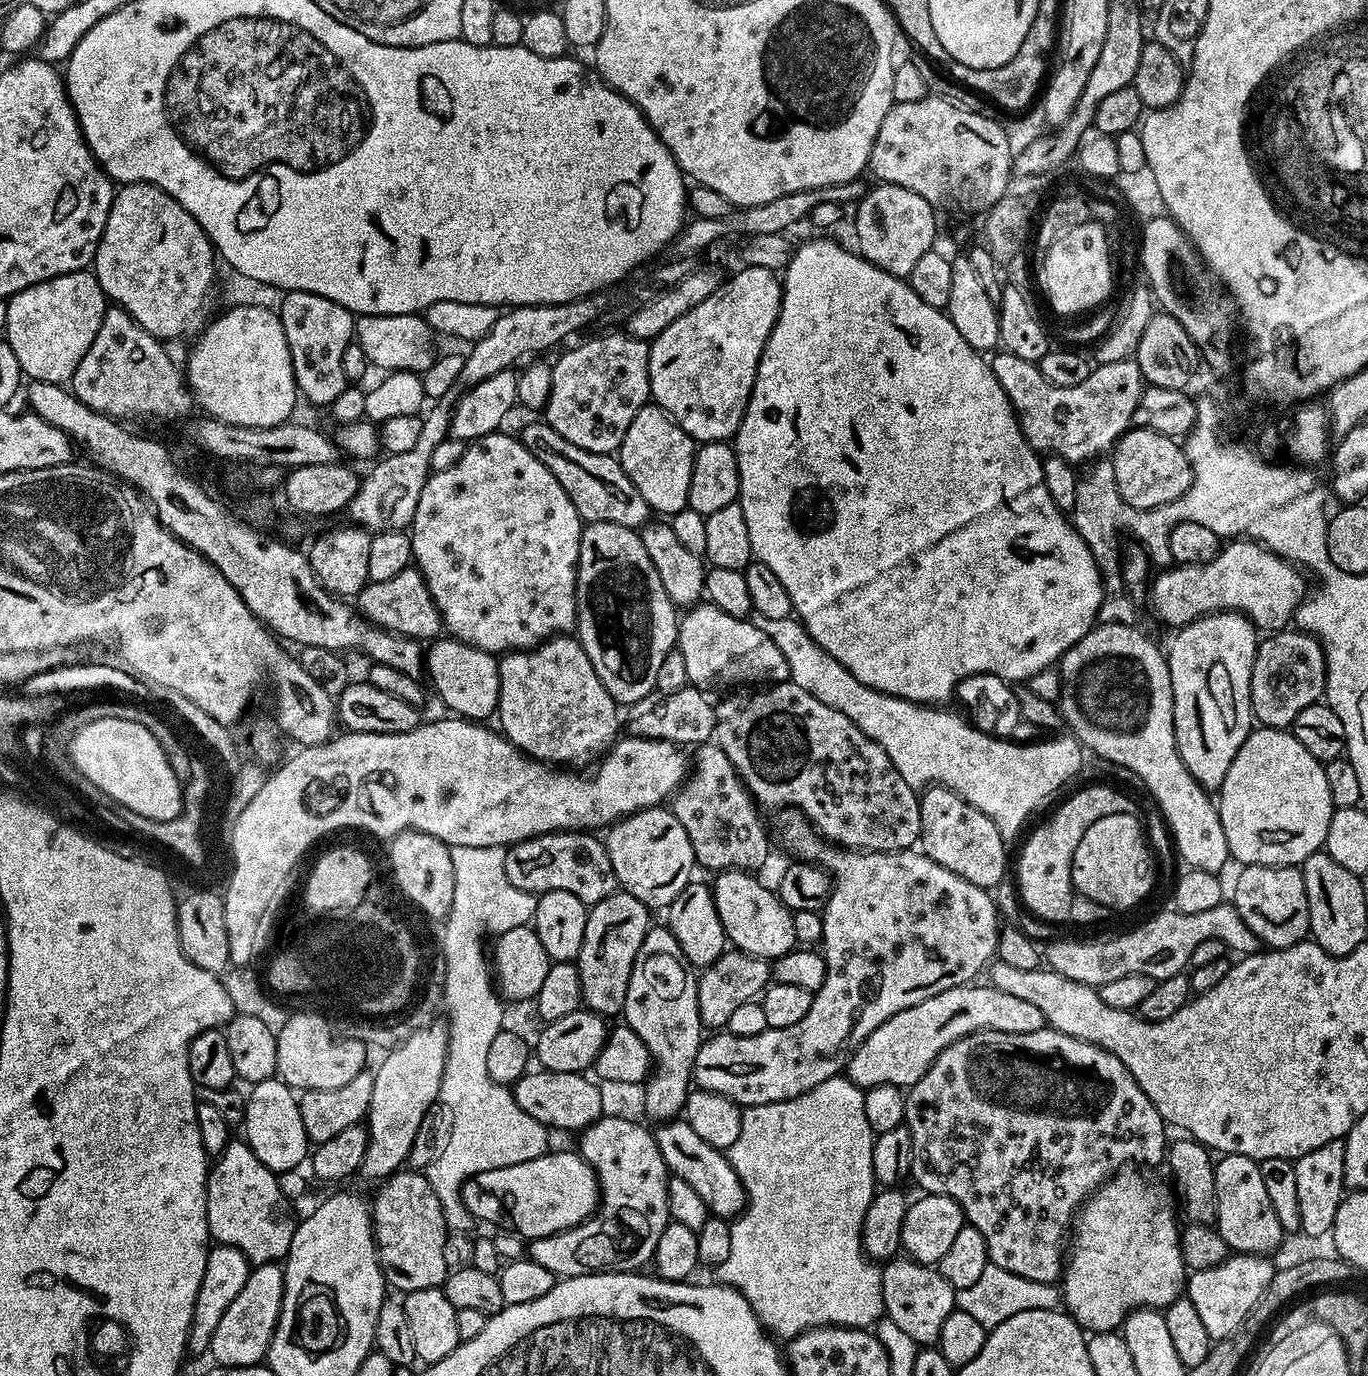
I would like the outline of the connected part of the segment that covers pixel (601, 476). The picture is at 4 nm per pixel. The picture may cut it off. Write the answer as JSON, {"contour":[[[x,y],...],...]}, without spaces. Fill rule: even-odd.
{"contour":[[[536,418],[533,424],[525,426],[518,432],[518,439],[524,443],[526,450],[558,478],[562,490],[574,502],[574,510],[578,510],[581,521],[614,522],[618,526],[641,529],[650,520],[650,509],[646,498],[638,494],[638,490],[630,482],[630,478],[622,470],[619,459],[607,452],[591,452],[582,450],[582,446],[574,446],[574,442],[566,442],[558,430]]]}

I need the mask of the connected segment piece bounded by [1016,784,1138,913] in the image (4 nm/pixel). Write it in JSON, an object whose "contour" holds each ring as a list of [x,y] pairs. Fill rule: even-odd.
{"contour":[[[1092,784],[1089,788],[1080,788],[1073,796],[1068,796],[1052,812],[1049,820],[1044,820],[1028,836],[1024,849],[1020,852],[1020,861],[1016,864],[1016,880],[1020,883],[1020,896],[1024,899],[1025,909],[1031,913],[1038,908],[1038,882],[1046,878],[1046,864],[1058,864],[1058,858],[1074,858],[1074,850],[1078,850],[1078,842],[1082,842],[1082,834],[1098,822],[1098,818],[1106,818],[1110,814],[1137,815],[1136,804],[1124,792],[1115,792],[1104,784]]]}

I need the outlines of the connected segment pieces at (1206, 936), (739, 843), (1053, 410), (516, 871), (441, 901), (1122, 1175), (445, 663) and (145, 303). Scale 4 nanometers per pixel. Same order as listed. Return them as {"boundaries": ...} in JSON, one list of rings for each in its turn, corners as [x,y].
{"boundaries":[[[[1223,902],[1201,913],[1182,913],[1177,910],[1160,912],[1145,924],[1121,936],[1112,936],[1109,940],[1056,940],[1049,946],[1048,952],[1046,948],[1046,964],[1053,972],[1098,990],[1106,982],[1126,978],[1126,974],[1142,974],[1158,981],[1184,972],[1189,967],[1194,949],[1202,942],[1211,940],[1222,942],[1225,949],[1232,951],[1233,948],[1240,952],[1236,954],[1255,954],[1262,948],[1254,930],[1242,922],[1242,914],[1238,914],[1236,905]]],[[[702,744],[695,752],[696,760],[694,756],[684,783],[671,797],[670,811],[682,822],[682,830],[686,830],[690,846],[694,846],[697,865],[701,869],[709,868],[712,874],[725,870],[759,873],[759,868],[768,860],[768,836],[756,813],[756,801],[718,745]]],[[[1000,350],[991,357],[992,372],[998,378],[1002,390],[1008,396],[1008,402],[1016,412],[1016,421],[1030,447],[1040,454],[1060,456],[1073,466],[1087,465],[1105,454],[1111,453],[1117,440],[1133,427],[1132,419],[1144,393],[1146,381],[1140,373],[1135,359],[1109,364],[1096,364],[1086,382],[1079,386],[1054,386],[1040,373],[1039,363],[1018,358],[1018,354]]],[[[588,830],[547,832],[544,836],[519,840],[505,851],[504,865],[506,878],[523,892],[543,894],[566,890],[591,906],[618,891],[614,866],[610,866],[610,854],[604,848],[603,839]]],[[[400,832],[391,837],[387,867],[394,869],[399,885],[416,900],[425,911],[441,921],[447,917],[454,902],[454,862],[452,848],[438,838],[421,832]]],[[[1136,1170],[1121,1171],[1119,1174],[1113,1176],[1112,1179],[1107,1180],[1105,1184],[1101,1184],[1100,1187],[1097,1188],[1096,1191],[1093,1192],[1092,1195],[1089,1196],[1088,1199],[1084,1201],[1080,1211],[1076,1213],[1074,1217],[1074,1223],[1071,1225],[1071,1228],[1070,1228],[1070,1244],[1072,1240],[1072,1249],[1070,1249],[1069,1252],[1067,1249],[1066,1263],[1063,1265],[1063,1268],[1062,1268],[1062,1304],[1063,1304],[1063,1307],[1066,1309],[1068,1315],[1071,1316],[1072,1319],[1075,1320],[1076,1323],[1079,1324],[1081,1328],[1087,1330],[1089,1333],[1117,1331],[1117,1329],[1119,1329],[1121,1325],[1123,1325],[1124,1319],[1126,1319],[1127,1316],[1130,1315],[1130,1313],[1136,1311],[1136,1309],[1138,1308],[1155,1308],[1157,1310],[1166,1309],[1170,1307],[1172,1303],[1174,1303],[1175,1300],[1181,1299],[1182,1293],[1185,1291],[1185,1288],[1186,1288],[1186,1269],[1184,1267],[1184,1259],[1182,1258],[1182,1250],[1180,1249],[1180,1234],[1181,1234],[1182,1228],[1181,1228],[1181,1225],[1179,1226],[1176,1225],[1177,1209],[1174,1207],[1173,1197],[1170,1195],[1170,1192],[1169,1192],[1170,1197],[1168,1197],[1168,1192],[1166,1189],[1159,1188],[1159,1186],[1156,1184],[1148,1184],[1147,1178],[1144,1176],[1139,1176],[1139,1174],[1136,1172],[1139,1172],[1139,1171],[1136,1171]]],[[[437,639],[426,652],[426,680],[432,683],[437,698],[452,711],[449,713],[455,714],[457,717],[488,722],[491,716],[493,719],[497,715],[500,706],[500,662],[491,652],[483,652],[481,648],[464,644],[461,640]]],[[[126,184],[113,195],[110,214],[106,218],[106,226],[102,230],[102,238],[96,247],[94,275],[97,282],[102,286],[105,297],[115,307],[126,310],[130,314],[130,318],[134,318],[134,322],[138,322],[138,326],[142,326],[142,330],[146,330],[151,336],[156,337],[161,342],[180,340],[183,336],[192,338],[203,332],[210,320],[208,307],[212,304],[212,287],[216,284],[216,264],[218,265],[218,256],[212,247],[211,240],[204,233],[204,227],[173,196],[166,194],[166,190],[162,190],[153,184]]]]}

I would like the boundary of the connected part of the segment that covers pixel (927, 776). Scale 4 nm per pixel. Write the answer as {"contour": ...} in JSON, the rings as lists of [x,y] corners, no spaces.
{"contour":[[[753,612],[750,619],[778,650],[782,650],[791,683],[802,686],[806,694],[814,694],[818,702],[834,706],[834,710],[846,714],[866,738],[874,738],[874,742],[890,754],[894,770],[906,778],[911,788],[923,790],[933,784],[954,790],[970,802],[970,806],[982,810],[982,814],[998,826],[998,834],[1002,834],[1006,842],[1012,842],[1032,812],[1038,811],[1071,776],[1080,772],[1085,753],[1075,738],[1048,740],[1045,744],[999,739],[980,732],[963,715],[943,712],[945,709],[940,706],[915,704],[858,682],[838,658],[830,658],[830,654],[810,638],[799,619],[792,616],[766,618],[766,614],[757,612]]]}

